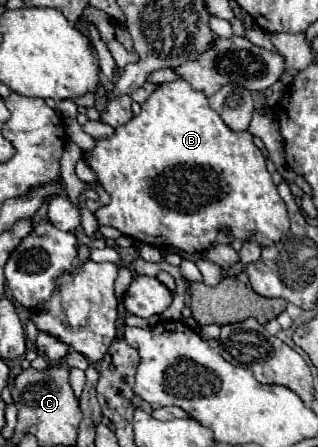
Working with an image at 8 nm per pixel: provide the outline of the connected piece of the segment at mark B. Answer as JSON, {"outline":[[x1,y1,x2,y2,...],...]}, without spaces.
{"outline":[[184,79,162,83,142,103,140,115,118,127,114,137,96,141,96,149,86,159,86,165,94,169,110,195,110,203,96,211,98,223,116,227,122,235,140,243,154,247,172,245,186,253,202,253,216,243,228,243,224,229,230,229,242,241,256,241,260,245,280,241,288,231,286,205,272,183,264,155,252,143,252,135,248,131,232,131,208,105,208,97,192,89]]}

